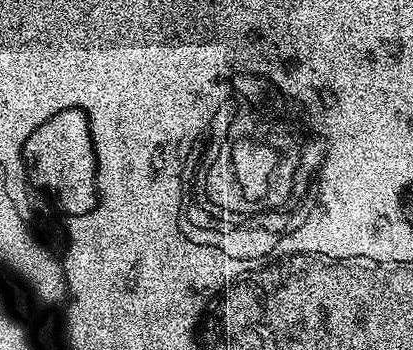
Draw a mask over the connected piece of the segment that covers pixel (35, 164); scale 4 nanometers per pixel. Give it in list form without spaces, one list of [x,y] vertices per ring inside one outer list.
[[[79,109],[60,111],[52,115],[49,124],[54,128],[54,158],[38,161],[34,153],[26,157],[25,176],[38,189],[46,189],[53,208],[66,210],[67,218],[77,218],[80,211],[88,211],[98,197],[96,166],[94,164],[94,144],[90,138],[90,124]]]

